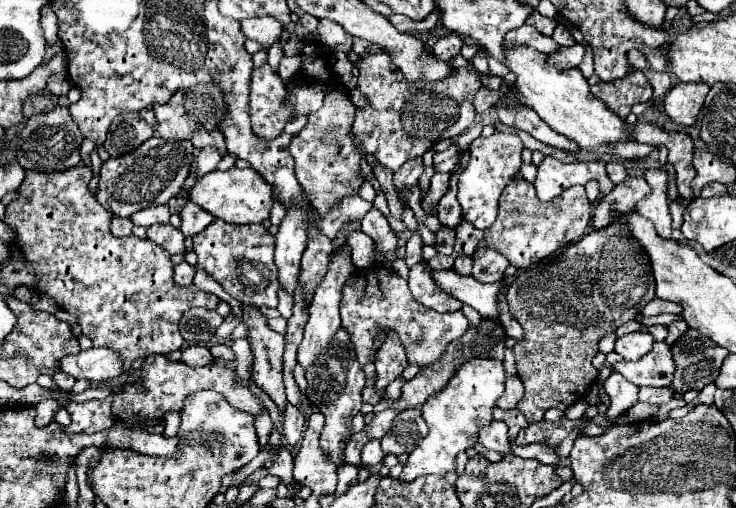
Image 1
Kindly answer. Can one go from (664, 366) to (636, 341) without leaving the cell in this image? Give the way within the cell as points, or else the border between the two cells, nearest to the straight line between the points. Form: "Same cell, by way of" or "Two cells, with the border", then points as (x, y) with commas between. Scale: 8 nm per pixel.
Two cells, with the border (624, 359), (626, 361), (642, 360), (643, 356), (651, 352), (656, 341)

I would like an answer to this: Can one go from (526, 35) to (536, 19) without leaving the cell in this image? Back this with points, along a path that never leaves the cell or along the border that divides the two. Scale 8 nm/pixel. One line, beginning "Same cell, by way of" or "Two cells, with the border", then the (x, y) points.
Two cells, with the border (527, 24), (534, 26), (544, 36), (552, 37)

